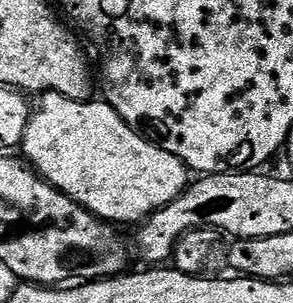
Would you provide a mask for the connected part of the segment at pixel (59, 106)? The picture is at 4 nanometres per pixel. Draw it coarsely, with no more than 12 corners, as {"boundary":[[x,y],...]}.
{"boundary":[[50,92],[24,159],[100,220],[144,222],[190,169],[110,104]]}

